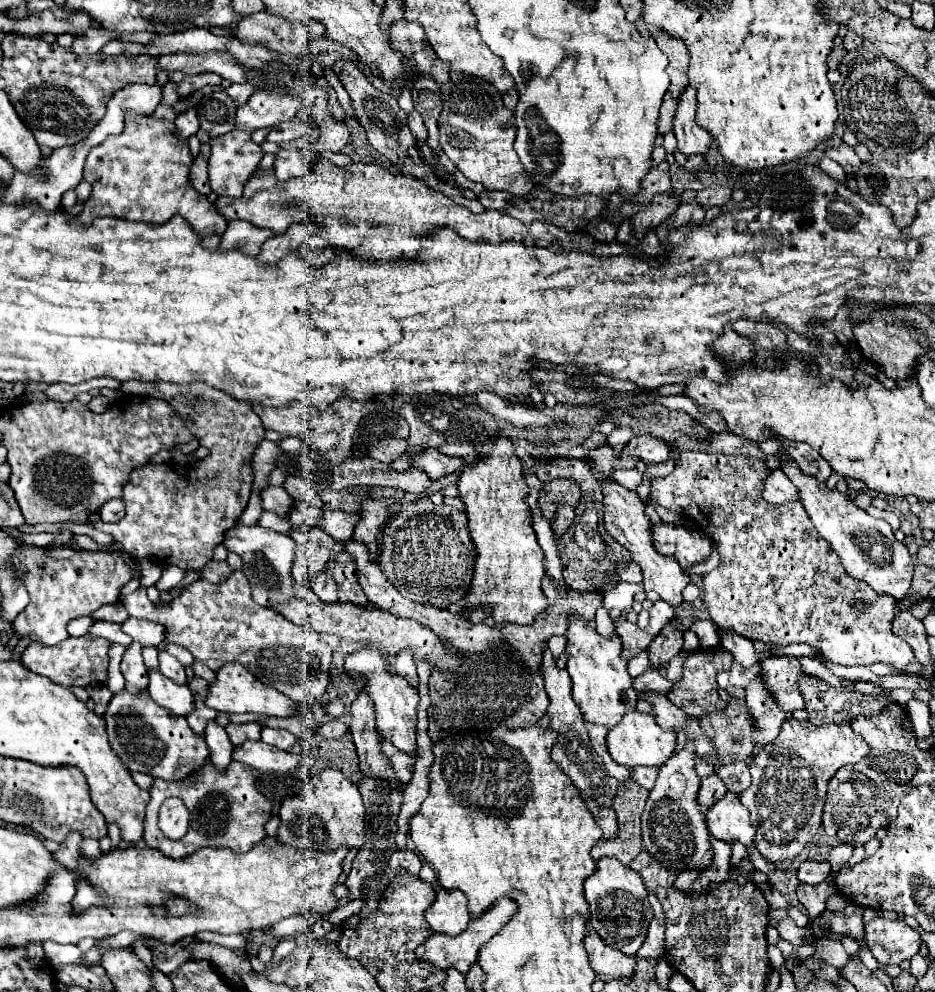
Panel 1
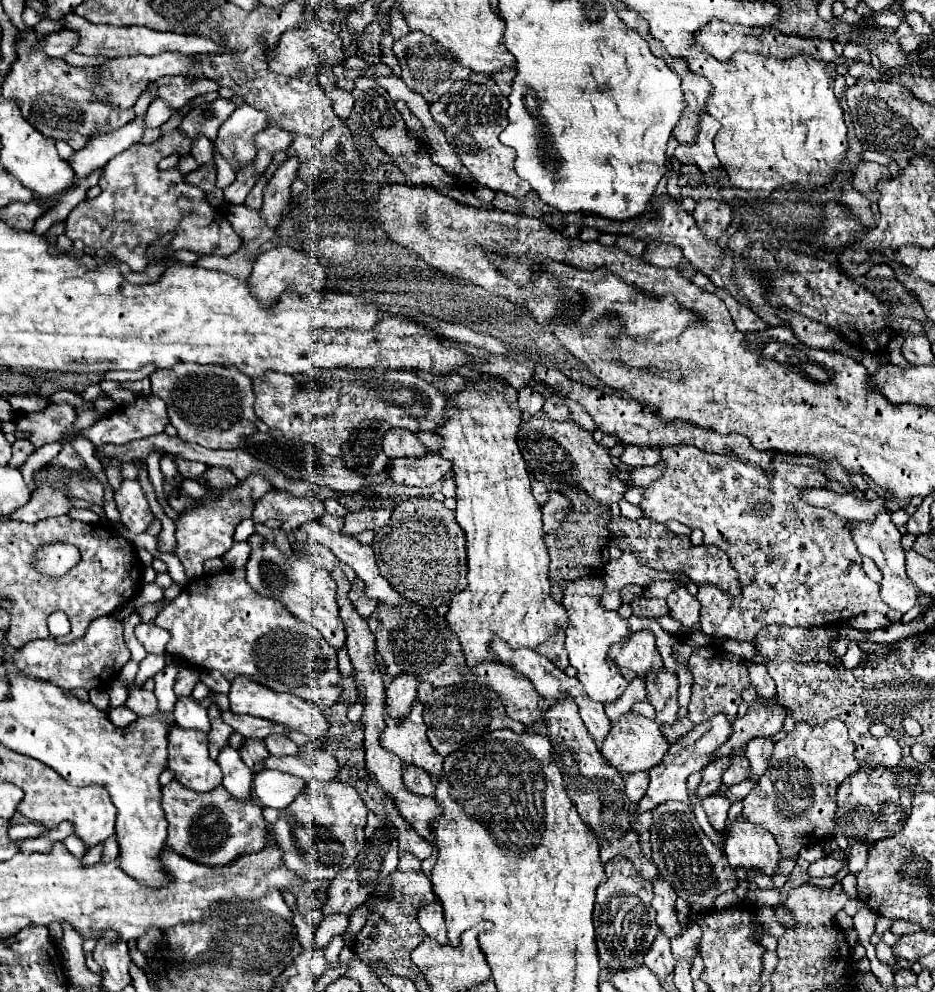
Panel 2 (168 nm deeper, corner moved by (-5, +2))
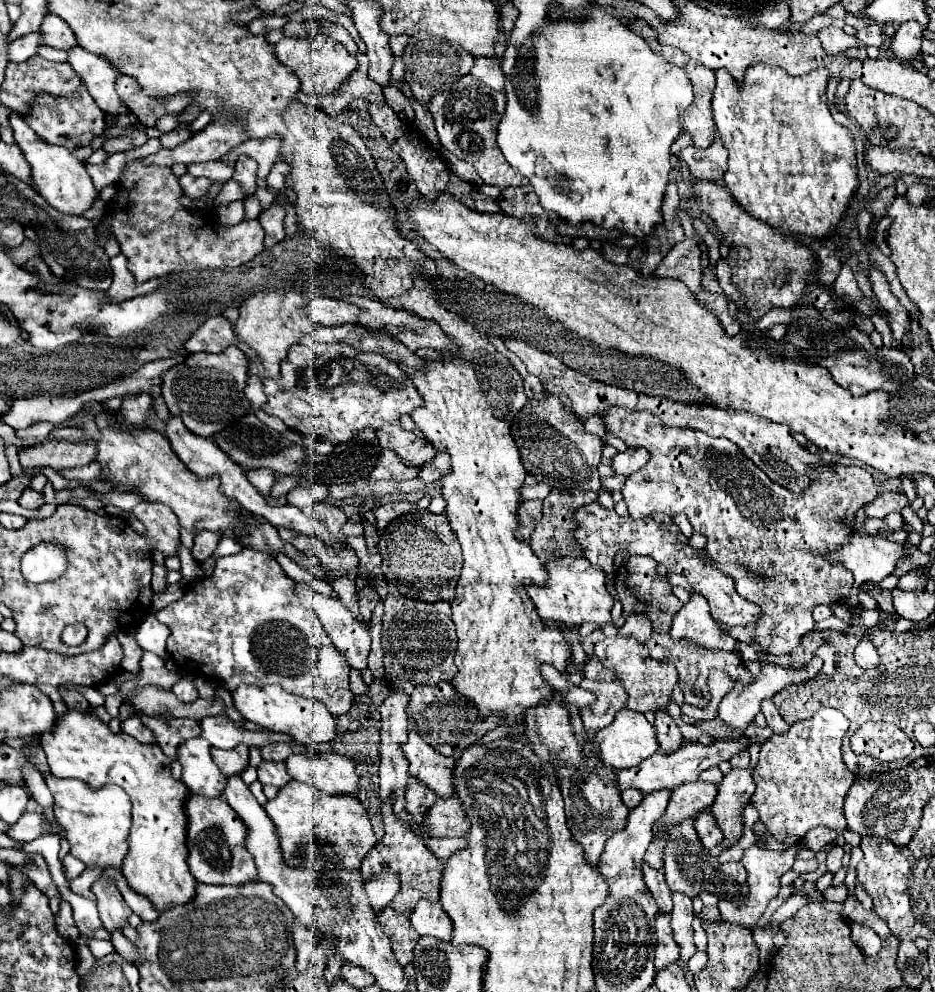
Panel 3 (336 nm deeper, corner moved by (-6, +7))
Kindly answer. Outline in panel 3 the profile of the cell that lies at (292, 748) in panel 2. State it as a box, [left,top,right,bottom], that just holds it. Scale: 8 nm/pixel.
[262,746,290,762]

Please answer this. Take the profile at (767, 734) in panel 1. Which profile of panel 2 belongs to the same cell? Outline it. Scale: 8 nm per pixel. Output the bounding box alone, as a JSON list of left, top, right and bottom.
[745,737,775,777]

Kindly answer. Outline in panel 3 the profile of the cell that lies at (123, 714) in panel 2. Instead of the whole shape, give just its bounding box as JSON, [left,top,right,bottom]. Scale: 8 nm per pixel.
[122,716,156,744]

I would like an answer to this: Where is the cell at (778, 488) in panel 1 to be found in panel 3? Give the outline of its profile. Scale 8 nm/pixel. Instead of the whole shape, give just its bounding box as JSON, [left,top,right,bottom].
[866,492,908,518]

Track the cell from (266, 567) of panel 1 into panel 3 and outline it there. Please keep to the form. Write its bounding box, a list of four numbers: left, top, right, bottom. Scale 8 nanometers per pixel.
[296,582,370,670]

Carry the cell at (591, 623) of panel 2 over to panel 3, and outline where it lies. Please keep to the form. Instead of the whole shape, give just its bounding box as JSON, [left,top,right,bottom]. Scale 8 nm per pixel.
[522,556,614,666]

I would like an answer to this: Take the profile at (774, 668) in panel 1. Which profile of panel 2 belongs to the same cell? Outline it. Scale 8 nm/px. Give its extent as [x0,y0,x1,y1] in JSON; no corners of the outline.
[715,695,789,757]

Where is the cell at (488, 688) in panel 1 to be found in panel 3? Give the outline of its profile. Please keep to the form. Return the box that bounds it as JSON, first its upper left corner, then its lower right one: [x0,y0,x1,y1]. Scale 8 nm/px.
[406,682,500,758]

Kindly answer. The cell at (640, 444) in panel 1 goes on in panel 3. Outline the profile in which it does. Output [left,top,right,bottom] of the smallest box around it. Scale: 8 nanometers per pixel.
[612,448,650,476]

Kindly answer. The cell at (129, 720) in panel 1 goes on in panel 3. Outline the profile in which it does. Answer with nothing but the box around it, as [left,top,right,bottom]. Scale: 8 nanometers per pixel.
[178,738,226,798]

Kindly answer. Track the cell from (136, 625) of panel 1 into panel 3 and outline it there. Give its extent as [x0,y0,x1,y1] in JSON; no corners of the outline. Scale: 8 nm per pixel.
[136,614,170,660]

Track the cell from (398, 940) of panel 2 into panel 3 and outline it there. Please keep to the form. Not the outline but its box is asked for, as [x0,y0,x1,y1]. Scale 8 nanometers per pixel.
[360,796,442,967]

